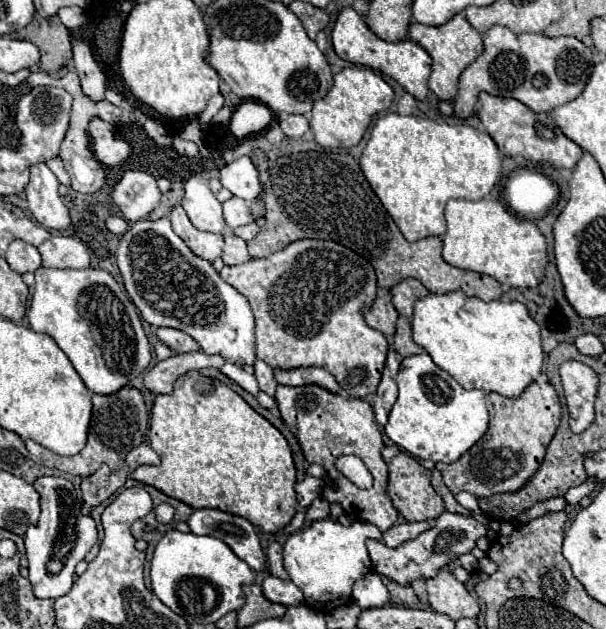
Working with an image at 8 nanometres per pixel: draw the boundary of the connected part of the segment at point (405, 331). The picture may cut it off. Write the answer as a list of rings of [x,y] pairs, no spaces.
[[[399,316],[395,328],[397,328],[397,330],[395,330],[395,336],[393,336],[393,338],[395,338],[395,342],[393,342],[395,352],[399,352],[401,356],[413,356],[413,354],[423,352],[423,348],[413,342],[413,336],[411,336],[411,322],[409,322],[407,318]]]

